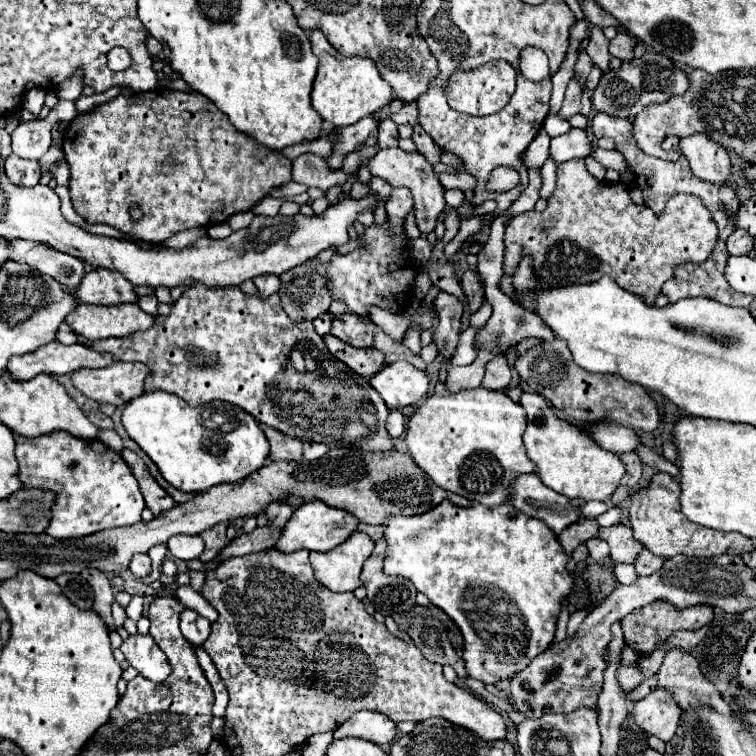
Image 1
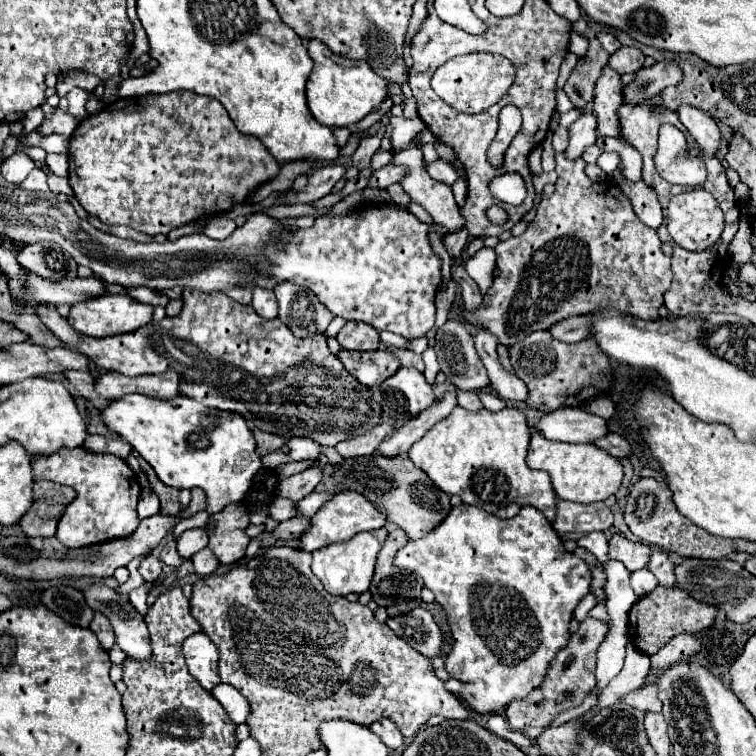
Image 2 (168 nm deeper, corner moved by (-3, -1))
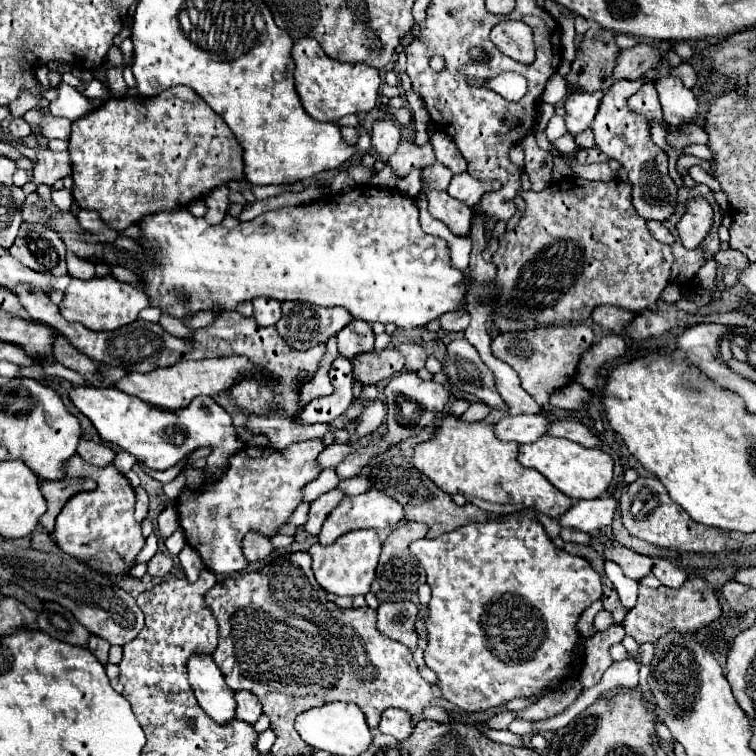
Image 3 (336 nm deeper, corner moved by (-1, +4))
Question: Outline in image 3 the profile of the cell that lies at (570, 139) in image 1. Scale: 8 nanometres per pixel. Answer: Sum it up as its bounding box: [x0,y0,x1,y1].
[566,92,602,136]

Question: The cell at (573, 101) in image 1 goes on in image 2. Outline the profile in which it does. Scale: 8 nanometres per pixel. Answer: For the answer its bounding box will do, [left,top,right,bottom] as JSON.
[564,37,610,109]

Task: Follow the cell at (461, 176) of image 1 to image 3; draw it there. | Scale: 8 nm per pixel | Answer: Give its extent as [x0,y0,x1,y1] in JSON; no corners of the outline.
[388,140,436,178]

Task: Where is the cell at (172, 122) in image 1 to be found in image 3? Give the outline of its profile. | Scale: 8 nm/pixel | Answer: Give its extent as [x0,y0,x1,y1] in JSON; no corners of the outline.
[68,86,244,230]

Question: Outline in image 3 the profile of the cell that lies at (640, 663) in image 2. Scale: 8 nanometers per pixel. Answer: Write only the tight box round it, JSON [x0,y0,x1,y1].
[508,719,536,736]

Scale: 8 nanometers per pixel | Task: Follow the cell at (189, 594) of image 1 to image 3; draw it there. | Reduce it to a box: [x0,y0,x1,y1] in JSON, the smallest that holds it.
[178,545,205,582]

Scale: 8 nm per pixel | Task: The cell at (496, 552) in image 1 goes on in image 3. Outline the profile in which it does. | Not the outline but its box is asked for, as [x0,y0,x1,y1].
[410,508,602,714]

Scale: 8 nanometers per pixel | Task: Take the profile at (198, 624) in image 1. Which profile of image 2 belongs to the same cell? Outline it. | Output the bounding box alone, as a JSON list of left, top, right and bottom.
[184,633,220,691]

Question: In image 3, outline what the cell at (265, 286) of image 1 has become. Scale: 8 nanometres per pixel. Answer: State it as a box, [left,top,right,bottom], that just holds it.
[254,298,280,326]

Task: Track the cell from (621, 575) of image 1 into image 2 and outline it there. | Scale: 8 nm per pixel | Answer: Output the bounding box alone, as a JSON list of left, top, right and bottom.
[630,569,658,597]

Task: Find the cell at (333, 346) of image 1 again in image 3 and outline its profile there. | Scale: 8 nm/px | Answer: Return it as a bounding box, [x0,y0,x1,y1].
[352,348,404,386]

